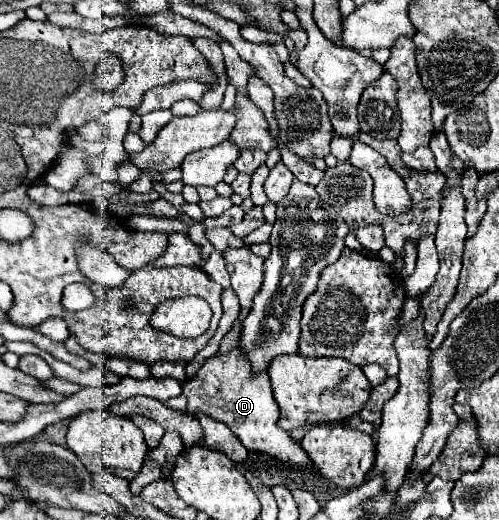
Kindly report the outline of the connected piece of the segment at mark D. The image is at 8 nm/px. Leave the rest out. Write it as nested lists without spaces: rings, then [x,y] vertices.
[[[233,349],[225,357],[211,357],[203,363],[203,367],[197,371],[195,377],[187,379],[183,385],[183,395],[175,399],[167,399],[163,405],[175,409],[175,411],[185,411],[185,413],[203,413],[213,417],[215,421],[225,423],[237,439],[255,453],[269,455],[283,465],[289,465],[293,469],[301,469],[307,473],[307,477],[317,479],[313,473],[313,463],[303,451],[303,447],[281,427],[277,427],[279,419],[279,407],[275,407],[273,399],[273,389],[269,383],[267,371],[261,375],[251,373],[251,365],[241,359],[241,349]]]

